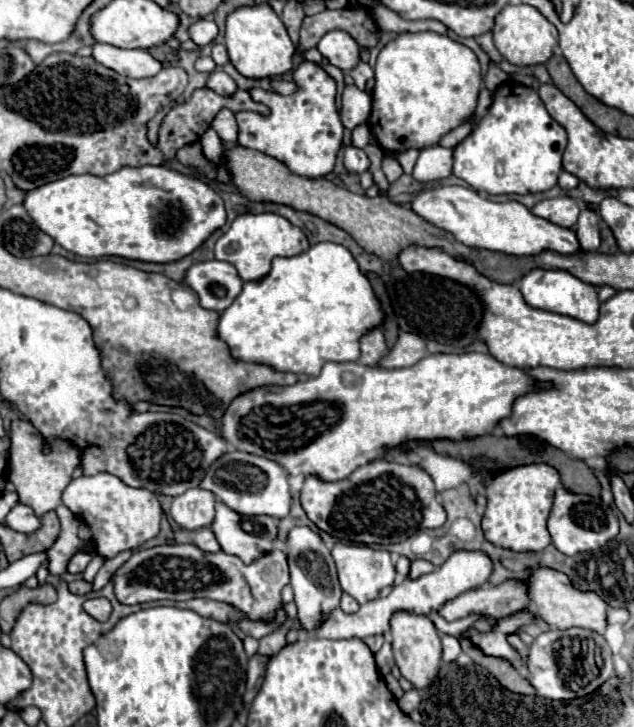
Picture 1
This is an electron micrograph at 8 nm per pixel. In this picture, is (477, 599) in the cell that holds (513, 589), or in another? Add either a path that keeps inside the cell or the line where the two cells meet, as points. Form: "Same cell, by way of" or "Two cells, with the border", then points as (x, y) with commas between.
Same cell, by way of (495, 595)

